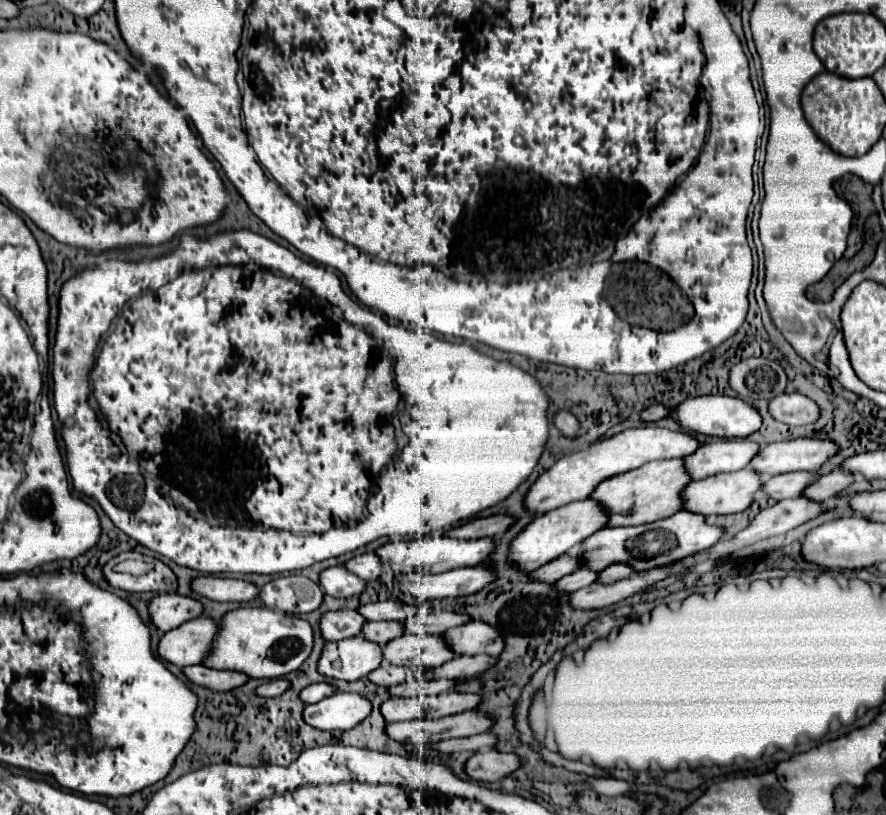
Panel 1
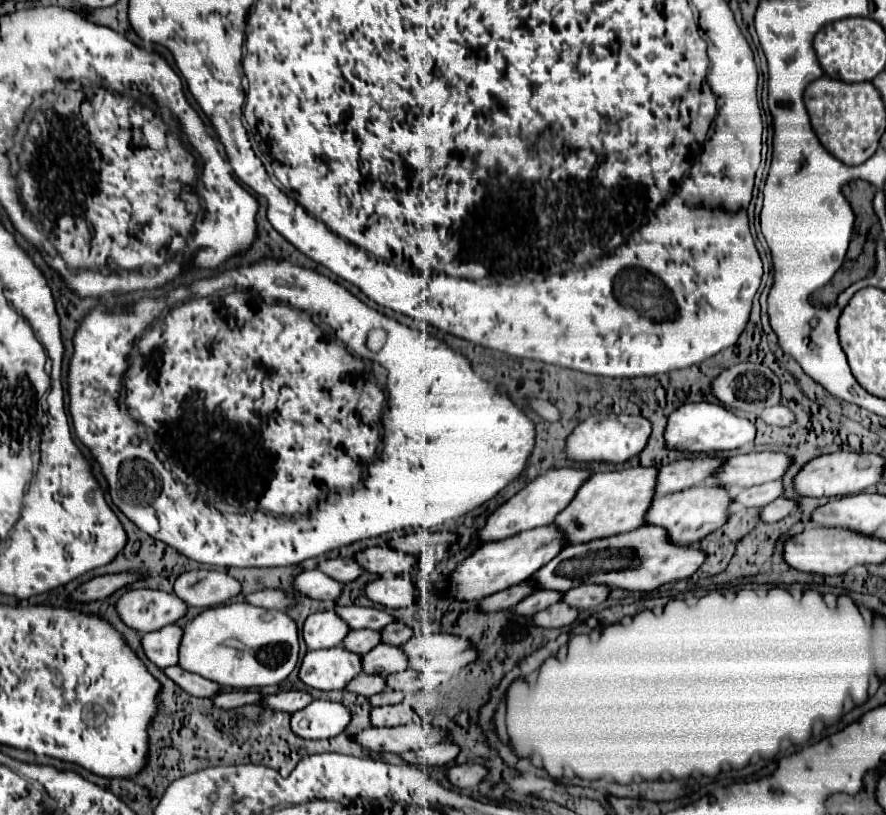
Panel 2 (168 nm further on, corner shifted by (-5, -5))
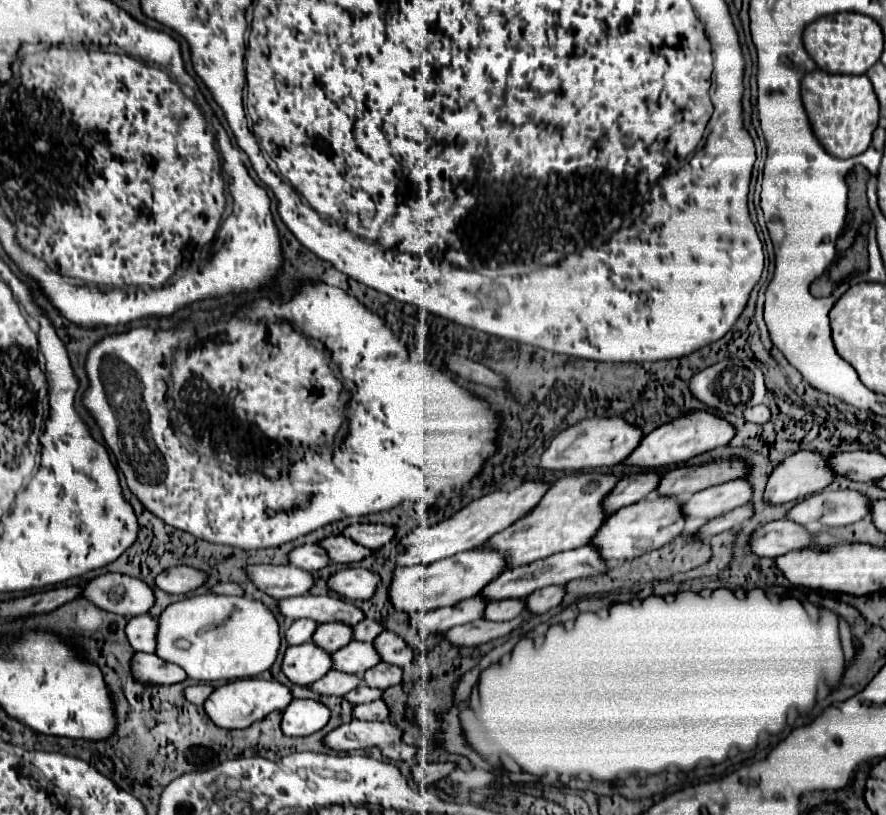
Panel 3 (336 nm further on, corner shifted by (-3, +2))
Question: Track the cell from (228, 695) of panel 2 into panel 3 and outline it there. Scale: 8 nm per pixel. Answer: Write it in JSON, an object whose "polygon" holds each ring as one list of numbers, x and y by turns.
{"polygon":[[197,684,197,686,189,686,187,690,185,690,185,698,189,700,189,702,193,702,193,704,197,704,197,706,201,706,207,698,209,698,209,694,213,692,215,688,213,686,209,686,209,684]]}

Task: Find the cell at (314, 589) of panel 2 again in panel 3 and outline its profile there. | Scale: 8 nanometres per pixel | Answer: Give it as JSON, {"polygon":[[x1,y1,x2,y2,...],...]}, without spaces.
{"polygon":[[259,564,255,568,247,568,249,576,257,584,259,590,273,598,291,598,291,596,303,596,309,594,313,588,313,576,305,572,303,568,297,568,293,564,289,566,267,566]]}

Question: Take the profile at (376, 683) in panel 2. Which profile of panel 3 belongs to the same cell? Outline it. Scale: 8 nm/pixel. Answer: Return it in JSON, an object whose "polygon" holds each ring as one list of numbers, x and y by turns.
{"polygon":[[333,670,333,672,329,672,329,676,323,676,323,680,317,680,311,688,313,688,313,692,327,694,327,696,345,696,359,684,363,684,363,676]]}

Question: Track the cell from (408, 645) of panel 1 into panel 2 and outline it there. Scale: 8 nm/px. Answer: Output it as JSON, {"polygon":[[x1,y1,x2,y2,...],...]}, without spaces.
{"polygon":[[381,643,381,645,373,647,373,651,365,653,361,657,361,663,363,663,363,667,361,667,363,673,381,675,381,677,387,677,391,673,407,669,405,653,399,651,399,647,385,645,385,643]]}

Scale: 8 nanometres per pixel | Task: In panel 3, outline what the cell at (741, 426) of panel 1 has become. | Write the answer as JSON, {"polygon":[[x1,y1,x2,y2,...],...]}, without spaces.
{"polygon":[[691,410,685,416,679,416,667,424,661,424,655,428,651,434,643,438,639,448,625,460,625,464,637,464,637,466,667,466,667,464,677,464,677,462,687,462,697,454,709,452,719,446,727,446,733,436,737,434,737,428,727,422,725,418,711,414,707,410]]}

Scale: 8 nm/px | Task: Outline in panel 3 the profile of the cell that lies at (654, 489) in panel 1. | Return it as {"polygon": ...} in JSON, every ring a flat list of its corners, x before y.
{"polygon":[[577,472,555,480,539,506,529,512,525,520,519,520,515,526,495,534,495,538,489,540,489,546,495,546,495,550,503,552,503,556,509,556,509,568,517,568,527,562,589,544,607,520,605,500,621,478,621,474,611,472]]}

